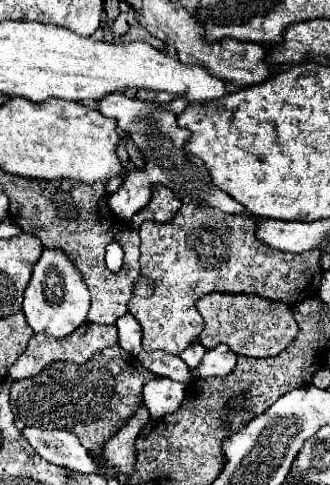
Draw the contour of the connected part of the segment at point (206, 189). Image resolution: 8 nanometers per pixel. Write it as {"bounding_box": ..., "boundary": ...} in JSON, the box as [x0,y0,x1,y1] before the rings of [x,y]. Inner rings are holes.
{"bounding_box":[98,94,248,222],"boundary":[[[110,94],[110,98],[102,98],[102,102],[98,102],[98,108],[104,116],[116,118],[116,126],[130,136],[130,140],[142,152],[144,158],[144,166],[132,168],[130,174],[124,178],[122,186],[108,196],[110,211],[122,218],[122,221],[128,222],[130,216],[134,216],[150,202],[154,184],[164,184],[174,190],[176,196],[188,196],[190,200],[198,200],[198,204],[214,206],[228,214],[248,214],[244,206],[240,206],[234,198],[230,198],[226,192],[218,190],[210,182],[210,174],[204,162],[184,148],[184,142],[190,138],[190,132],[176,124],[174,112],[160,110],[156,102],[144,102],[138,98],[128,98],[124,94]]]}

